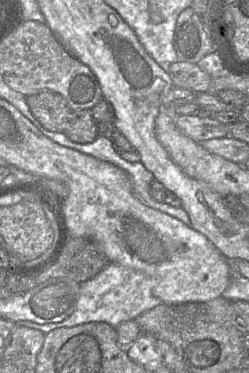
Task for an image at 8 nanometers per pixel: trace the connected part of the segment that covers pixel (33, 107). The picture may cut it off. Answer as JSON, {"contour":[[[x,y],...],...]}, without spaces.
{"contour":[[[41,90],[26,96],[26,102],[33,116],[51,132],[63,132],[80,144],[92,143],[99,136],[91,109],[72,110],[58,92]]]}

